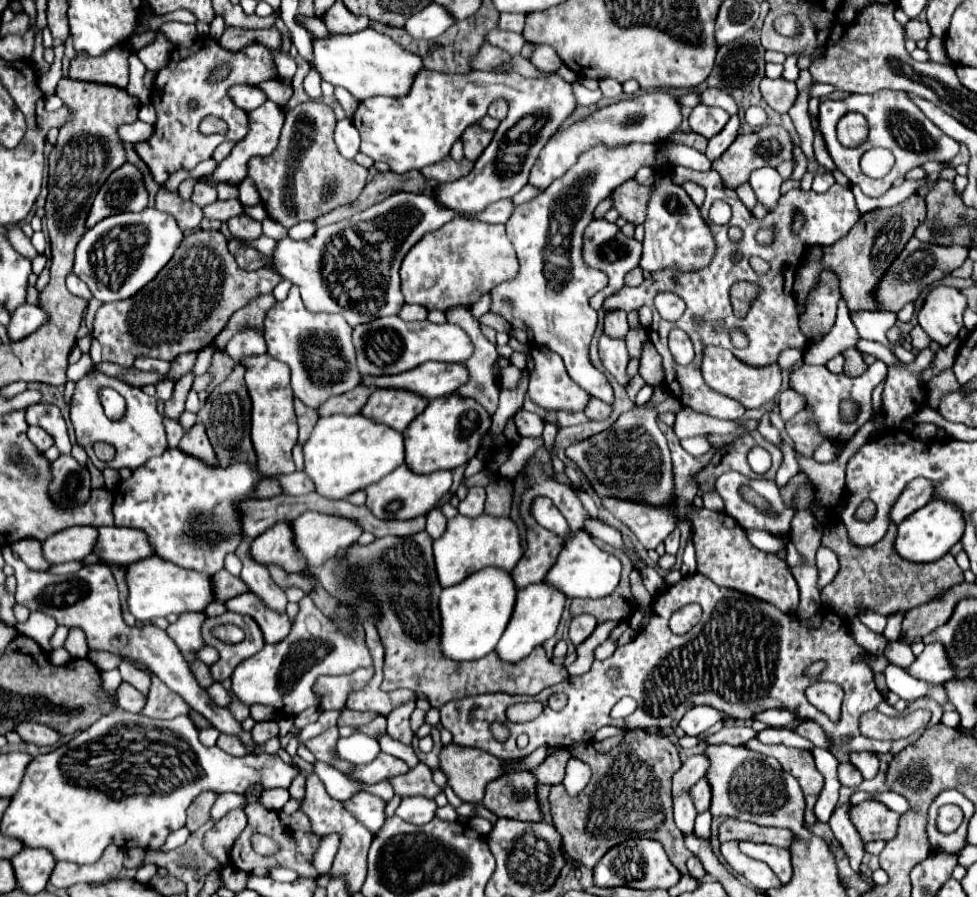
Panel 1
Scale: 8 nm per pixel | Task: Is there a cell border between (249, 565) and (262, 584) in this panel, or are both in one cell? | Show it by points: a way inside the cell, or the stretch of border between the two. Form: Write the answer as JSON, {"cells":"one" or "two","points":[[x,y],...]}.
{"cells":"one","points":[[261,579]]}

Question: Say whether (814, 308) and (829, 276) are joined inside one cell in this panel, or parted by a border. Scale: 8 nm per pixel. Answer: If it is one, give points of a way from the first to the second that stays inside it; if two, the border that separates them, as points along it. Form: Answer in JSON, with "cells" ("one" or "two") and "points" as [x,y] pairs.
{"cells":"one","points":[[820,292]]}

